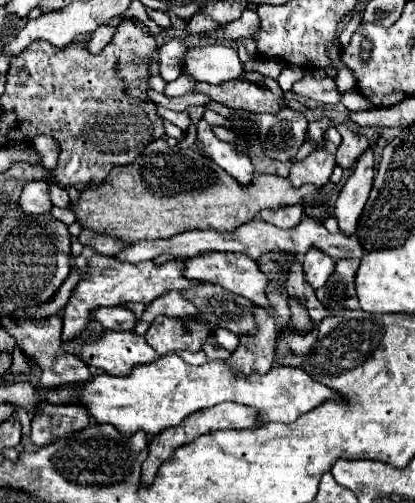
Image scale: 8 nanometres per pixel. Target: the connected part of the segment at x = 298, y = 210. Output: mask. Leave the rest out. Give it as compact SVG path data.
M297 204L293 208L281 208L277 212L263 210L263 212L259 212L259 218L269 222L269 224L273 224L273 226L277 226L277 228L285 228L287 230L287 228L295 228L301 222L303 208L301 208L301 204Z

